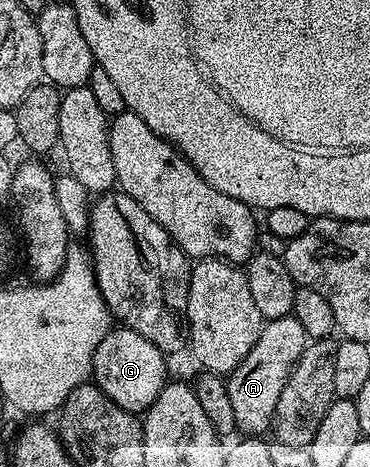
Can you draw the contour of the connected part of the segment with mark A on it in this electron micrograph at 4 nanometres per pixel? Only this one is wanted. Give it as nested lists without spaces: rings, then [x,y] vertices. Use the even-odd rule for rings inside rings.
[[[293,315],[270,319],[262,326],[259,341],[255,341],[251,353],[247,353],[241,364],[227,376],[238,432],[249,437],[261,437],[272,428],[279,393],[283,393],[283,385],[287,385],[287,377],[291,377],[291,369],[299,361],[306,342],[303,326]]]

